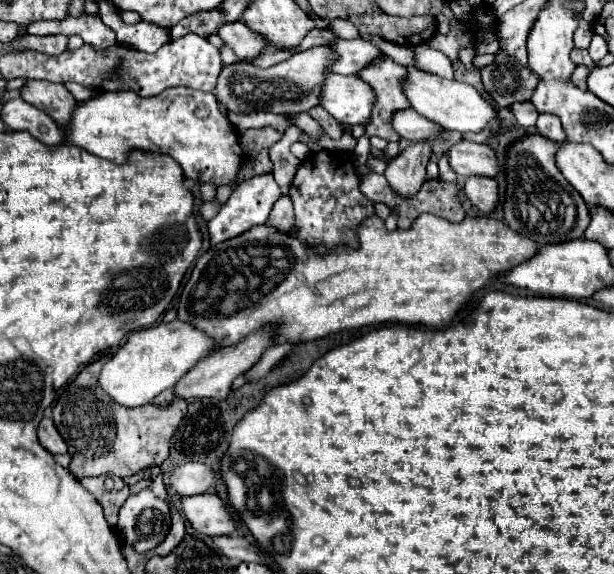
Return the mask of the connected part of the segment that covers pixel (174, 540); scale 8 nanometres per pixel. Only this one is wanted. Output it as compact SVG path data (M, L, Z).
M172 509L172 527L170 527L170 533L166 537L166 541L162 541L162 545L158 545L158 549L154 549L154 555L168 555L172 553L172 549L176 549L176 545L184 539L186 535L186 527L184 527L184 517Z

